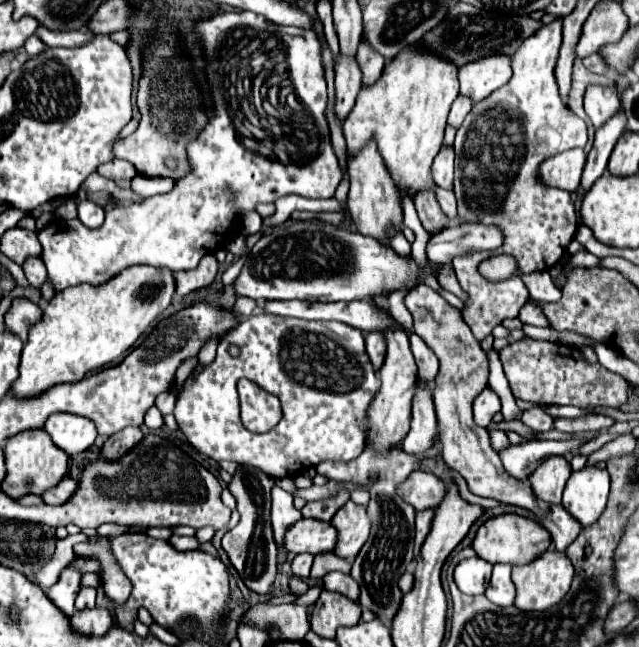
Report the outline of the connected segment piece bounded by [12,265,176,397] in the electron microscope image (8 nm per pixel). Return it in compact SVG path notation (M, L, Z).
M132 265L106 281L106 285L76 285L56 293L44 307L42 319L30 329L30 339L24 345L20 361L20 377L12 385L16 397L34 397L58 383L74 383L84 379L90 371L100 371L126 353L148 325L162 313L174 295L174 273L170 269L154 269L152 265Z

